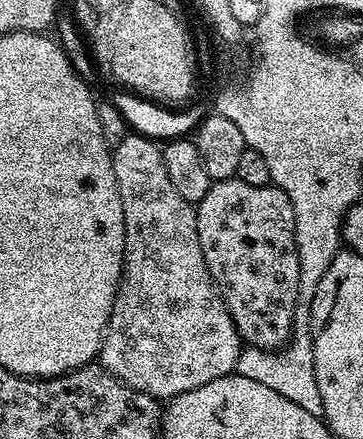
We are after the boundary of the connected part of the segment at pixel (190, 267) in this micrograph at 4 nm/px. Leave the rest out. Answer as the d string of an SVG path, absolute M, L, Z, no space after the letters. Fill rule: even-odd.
M127 132L123 141L113 146L114 170L116 171L116 183L120 191L120 203L124 203L124 227L126 228L126 258L122 264L122 282L118 285L118 294L112 307L110 322L106 325L106 332L102 335L102 348L100 350L100 364L116 379L120 379L128 387L132 387L141 393L147 393L155 399L169 399L179 397L184 391L196 391L196 387L204 387L204 383L212 383L212 379L226 377L235 372L238 360L244 348L242 336L236 331L236 323L228 311L228 307L222 301L217 285L210 277L208 267L204 263L204 251L200 251L200 235L196 231L196 209L191 202L184 199L172 187L172 179L168 179L168 170L164 167L164 155L162 145L157 140L150 140L140 134Z

